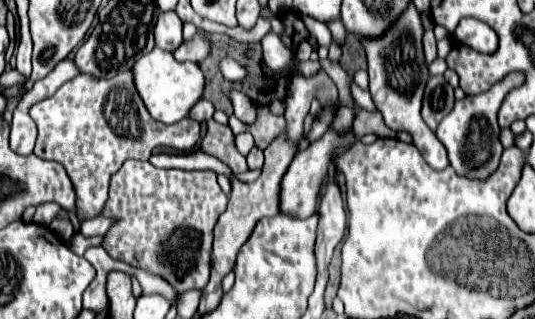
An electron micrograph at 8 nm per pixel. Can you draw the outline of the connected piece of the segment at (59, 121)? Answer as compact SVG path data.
M130 72L98 82L80 74L64 82L54 96L32 106L30 116L38 126L34 154L42 160L56 160L66 168L76 188L80 222L100 216L110 178L126 160L148 160L156 146L190 152L200 138L200 124L190 118L170 126L154 120L138 98Z

